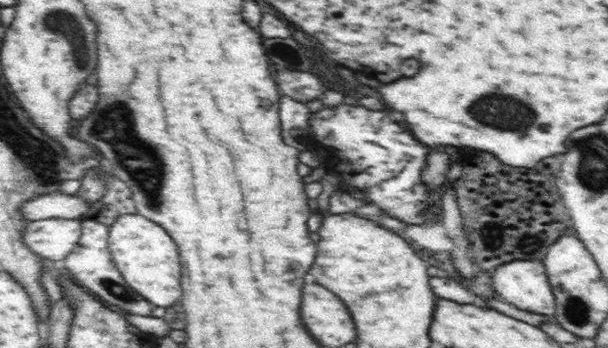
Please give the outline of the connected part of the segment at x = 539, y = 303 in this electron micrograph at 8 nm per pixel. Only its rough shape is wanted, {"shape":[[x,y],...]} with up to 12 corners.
{"shape":[[514,260],[490,274],[500,299],[554,316],[543,260]]}

